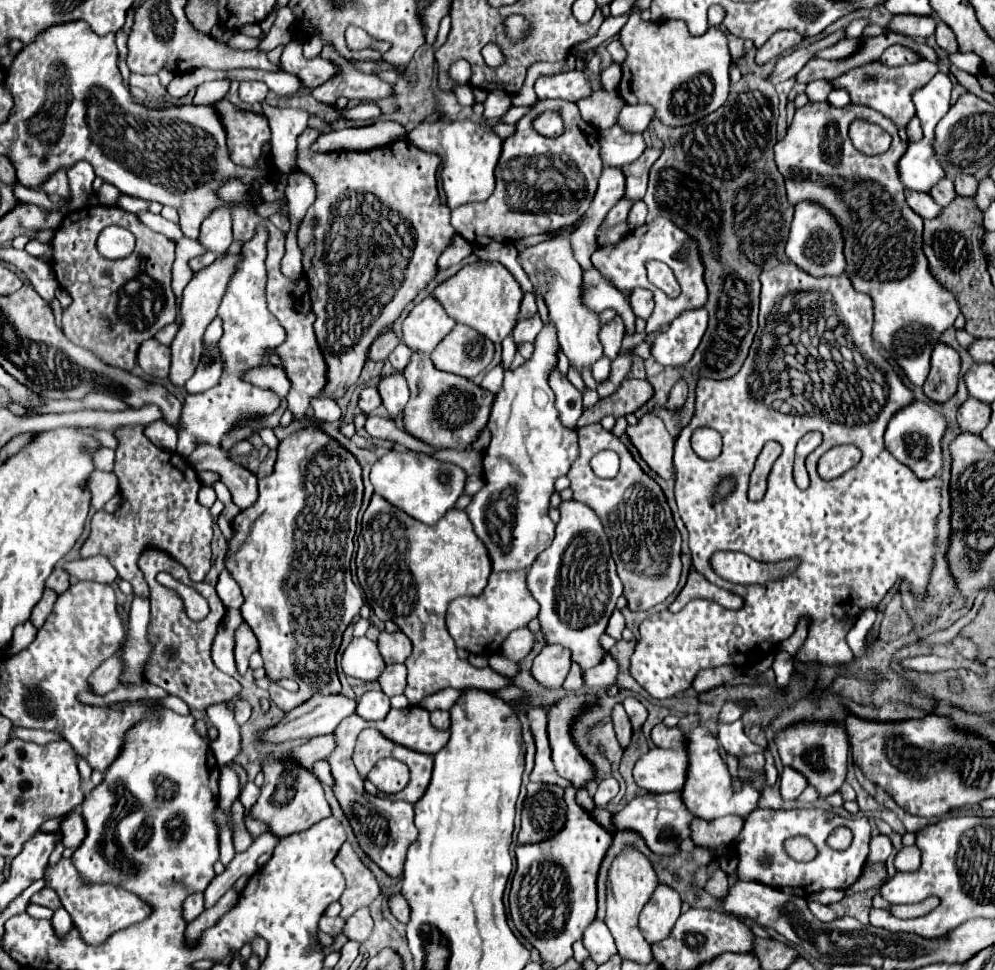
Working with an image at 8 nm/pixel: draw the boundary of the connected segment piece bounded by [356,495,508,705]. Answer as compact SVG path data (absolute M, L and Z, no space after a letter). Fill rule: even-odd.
M374 495L364 513L358 541L358 581L366 593L368 605L380 621L392 619L414 645L412 655L404 662L408 667L404 695L411 705L444 687L476 687L492 691L508 685L494 669L488 667L488 671L478 671L462 661L456 655L454 639L444 625L448 603L462 595L480 595L492 571L488 551L476 537L464 511L450 509L432 527L412 519L380 495Z

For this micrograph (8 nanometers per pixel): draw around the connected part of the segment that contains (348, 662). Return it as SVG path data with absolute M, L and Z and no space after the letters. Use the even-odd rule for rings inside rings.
M366 637L352 639L352 643L342 655L344 673L362 681L376 681L384 667L386 665L382 661L382 655L378 653L376 643Z

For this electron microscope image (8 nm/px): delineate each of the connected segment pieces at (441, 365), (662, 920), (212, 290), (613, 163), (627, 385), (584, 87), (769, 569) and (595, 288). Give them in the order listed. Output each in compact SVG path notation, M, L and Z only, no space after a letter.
M456 323L456 327L432 351L430 359L436 369L472 379L490 365L492 355L494 345L490 339L462 323Z
M660 883L654 889L638 921L638 927L648 943L662 941L672 931L676 919L680 917L680 905L680 895L672 887Z
M224 255L224 257L216 259L212 265L194 273L192 281L186 285L182 301L180 301L180 311L178 311L180 313L180 329L170 345L170 349L172 349L172 365L170 365L172 383L184 385L192 377L192 373L198 365L198 359L202 355L202 335L204 335L208 323L216 317L218 299L222 299L222 291L226 289L226 283L228 283L236 263L238 263L238 255Z
M619 125L600 131L600 157L604 167L624 167L638 159L646 143L640 133L626 133Z
M626 379L626 381L622 381L620 389L612 397L598 401L592 409L586 409L582 413L582 419L578 421L578 427L590 425L590 423L600 423L602 417L606 417L606 415L612 415L616 419L626 417L628 413L634 413L636 409L640 409L652 395L654 395L654 389L648 381Z
M576 69L568 73L538 77L534 83L534 91L538 99L564 99L574 103L592 93L586 73Z
M716 551L710 557L710 565L716 575L736 585L766 585L770 581L788 577L796 567L798 559L786 559L780 563L758 563L744 553Z
M594 265L582 273L582 303L594 313L598 313L598 303L606 303L610 309L624 317L626 335L634 333L636 315L632 313L624 293L618 291Z

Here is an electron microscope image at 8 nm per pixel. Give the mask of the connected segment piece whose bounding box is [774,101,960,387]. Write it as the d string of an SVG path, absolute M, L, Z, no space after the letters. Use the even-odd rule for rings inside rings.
M826 101L806 103L804 107L796 109L786 137L774 145L776 165L786 181L788 203L796 207L802 201L810 201L826 209L836 219L844 237L844 257L846 257L844 273L852 281L852 287L856 291L868 293L874 301L872 339L878 347L882 347L888 355L894 357L894 361L900 365L908 381L914 387L920 387L930 371L930 353L934 349L934 343L940 341L942 331L954 325L960 309L956 305L954 295L950 295L950 291L938 285L928 271L928 263L922 253L922 217L908 207L904 199L904 187L902 183L898 183L898 175L896 175L896 163L902 157L902 151L906 151L906 143L900 141L898 129L894 127L894 123L890 123L890 119L886 119L878 111L856 105L846 105L842 109L836 109L830 107ZM854 119L866 119L888 131L892 135L890 149L882 155L872 155L872 157L860 153L848 137L848 127Z

